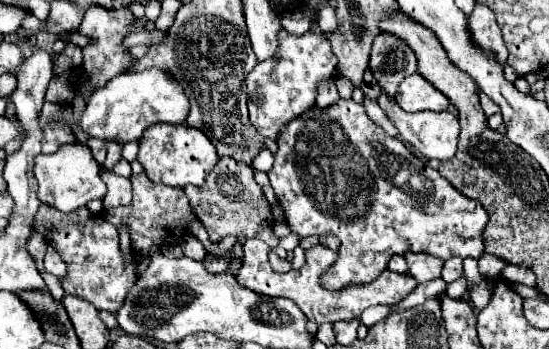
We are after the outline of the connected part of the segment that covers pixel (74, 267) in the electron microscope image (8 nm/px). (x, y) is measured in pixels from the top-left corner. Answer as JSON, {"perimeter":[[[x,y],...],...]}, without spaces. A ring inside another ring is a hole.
{"perimeter":[[[41,204],[35,220],[35,230],[43,234],[51,246],[55,246],[55,250],[67,264],[67,278],[61,280],[65,294],[83,298],[91,302],[97,310],[117,312],[119,306],[123,306],[123,300],[137,276],[135,256],[131,254],[129,262],[125,262],[119,252],[117,228],[109,222],[103,222],[99,214],[89,214],[85,206],[65,214],[61,210],[55,210],[53,206]]]}

